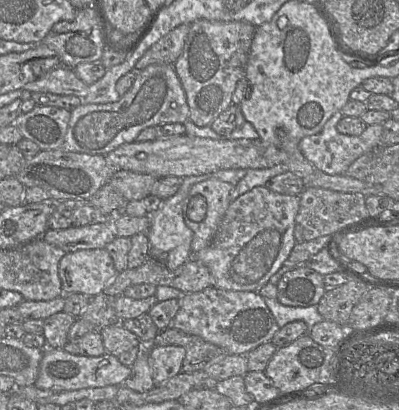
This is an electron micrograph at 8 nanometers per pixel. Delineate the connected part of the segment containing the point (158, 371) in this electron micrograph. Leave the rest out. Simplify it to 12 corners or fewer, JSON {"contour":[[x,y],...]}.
{"contour":[[154,346],[152,377],[164,383],[182,372],[185,349]]}

